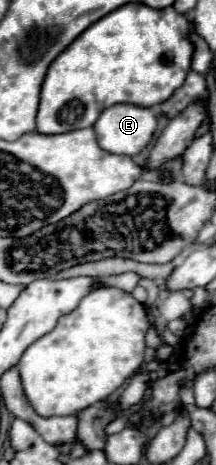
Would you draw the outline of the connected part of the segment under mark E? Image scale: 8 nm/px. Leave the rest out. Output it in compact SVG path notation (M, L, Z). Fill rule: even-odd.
M132 103L108 107L94 123L94 131L102 149L130 157L140 153L150 143L156 127L158 117L154 109Z

